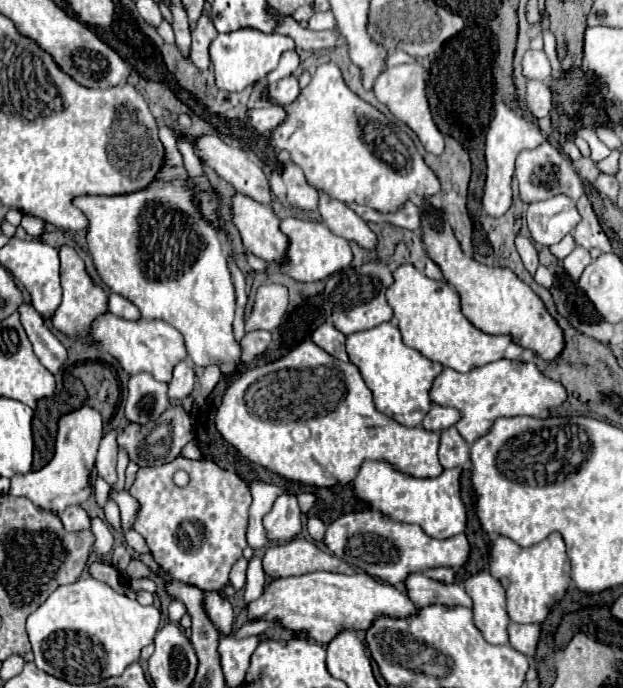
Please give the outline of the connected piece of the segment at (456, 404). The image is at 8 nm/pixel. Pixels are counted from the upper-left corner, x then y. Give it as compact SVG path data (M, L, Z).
M496 360L466 374L444 368L430 390L430 400L434 404L452 406L462 412L462 418L456 422L456 430L468 444L472 444L480 434L486 434L496 418L542 416L552 406L562 404L564 398L566 390L562 384L546 378L534 364L524 364L518 360Z

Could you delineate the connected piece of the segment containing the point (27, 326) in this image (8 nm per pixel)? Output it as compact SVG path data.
M22 304L22 308L18 308L18 312L20 312L22 326L24 326L24 330L34 346L34 354L48 368L48 371L55 375L66 360L66 348L44 326L42 316L32 306Z

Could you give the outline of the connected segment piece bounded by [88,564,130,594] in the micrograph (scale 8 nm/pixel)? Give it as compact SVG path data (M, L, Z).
M88 564L88 572L92 578L106 582L110 588L114 588L120 594L128 594L130 590L128 584L120 582L120 572L110 564Z

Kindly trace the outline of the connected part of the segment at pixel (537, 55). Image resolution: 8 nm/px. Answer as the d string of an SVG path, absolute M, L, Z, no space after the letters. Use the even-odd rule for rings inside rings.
M528 50L522 60L522 70L528 80L550 80L550 60L542 50Z

